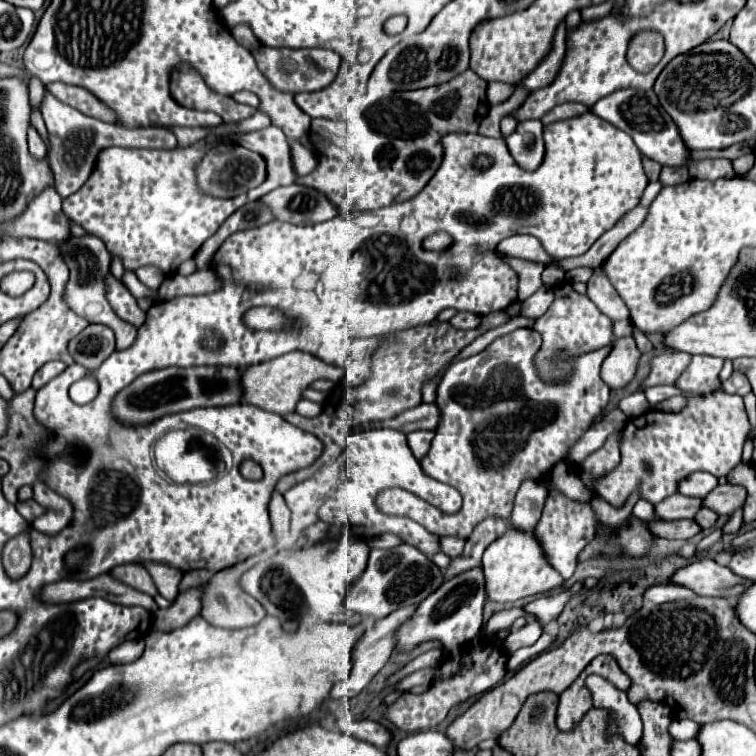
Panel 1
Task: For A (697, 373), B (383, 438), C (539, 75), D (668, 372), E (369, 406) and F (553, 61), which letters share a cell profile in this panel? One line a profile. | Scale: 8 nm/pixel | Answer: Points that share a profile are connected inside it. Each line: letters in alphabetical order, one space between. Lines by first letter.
A
B
C F
D
E

